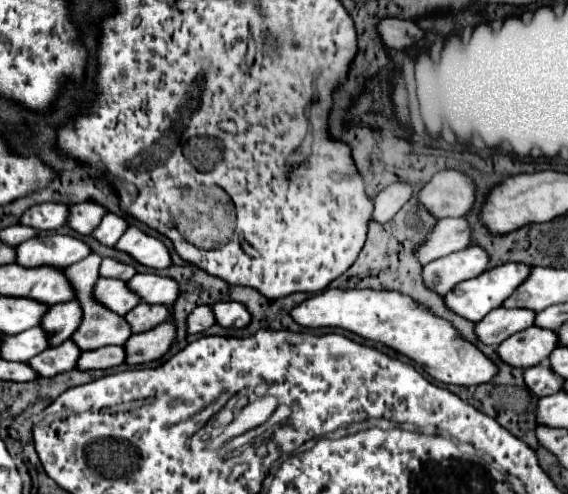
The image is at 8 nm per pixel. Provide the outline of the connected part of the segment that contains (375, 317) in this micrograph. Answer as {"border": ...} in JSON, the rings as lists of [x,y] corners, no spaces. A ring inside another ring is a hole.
{"border":[[[326,289],[294,307],[290,311],[290,317],[302,327],[336,327],[382,343],[422,365],[422,369],[432,379],[448,385],[470,387],[488,383],[498,371],[496,365],[488,357],[484,357],[482,351],[478,351],[472,343],[466,343],[448,321],[432,315],[428,309],[398,291]]]}

